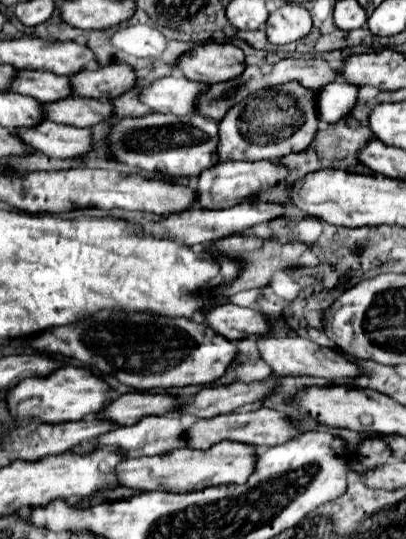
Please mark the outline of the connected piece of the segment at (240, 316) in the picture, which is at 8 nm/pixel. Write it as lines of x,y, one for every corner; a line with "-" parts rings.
231,301
213,305
207,311
203,311
203,315
205,315
205,325
227,339
241,339
247,335
259,337
269,331
269,323
263,317
263,313
235,305

